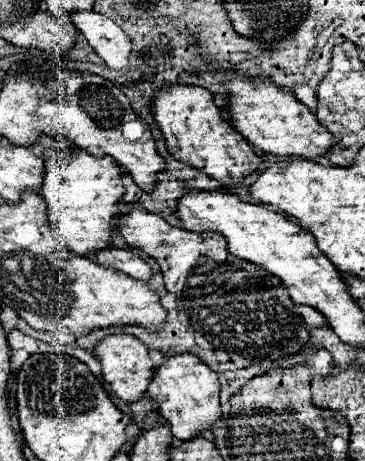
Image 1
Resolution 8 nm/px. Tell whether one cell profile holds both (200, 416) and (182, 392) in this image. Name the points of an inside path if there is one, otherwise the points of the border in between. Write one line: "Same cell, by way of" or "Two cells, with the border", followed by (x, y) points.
Same cell, by way of (187, 408)

